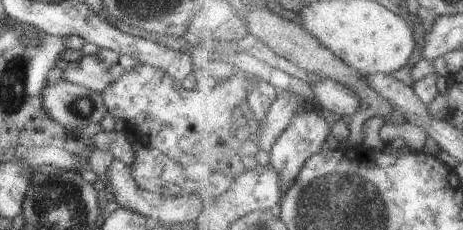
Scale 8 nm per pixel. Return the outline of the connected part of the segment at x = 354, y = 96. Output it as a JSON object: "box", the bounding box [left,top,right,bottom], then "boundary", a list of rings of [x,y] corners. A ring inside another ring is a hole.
{"box":[311,78,363,116],"boundary":[[[332,78],[318,79],[311,83],[311,89],[318,103],[317,108],[325,108],[346,116],[359,112],[363,98],[349,86]]]}

